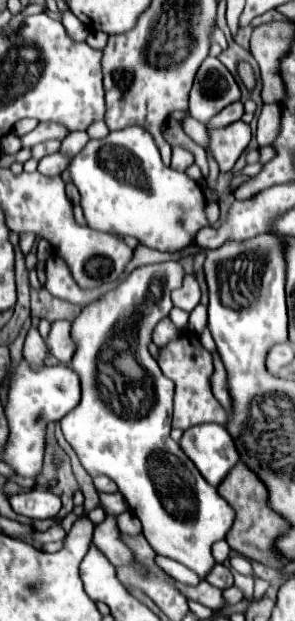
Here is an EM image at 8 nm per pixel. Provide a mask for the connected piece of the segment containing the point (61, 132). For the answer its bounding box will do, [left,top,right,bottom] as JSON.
[22,123,70,147]

